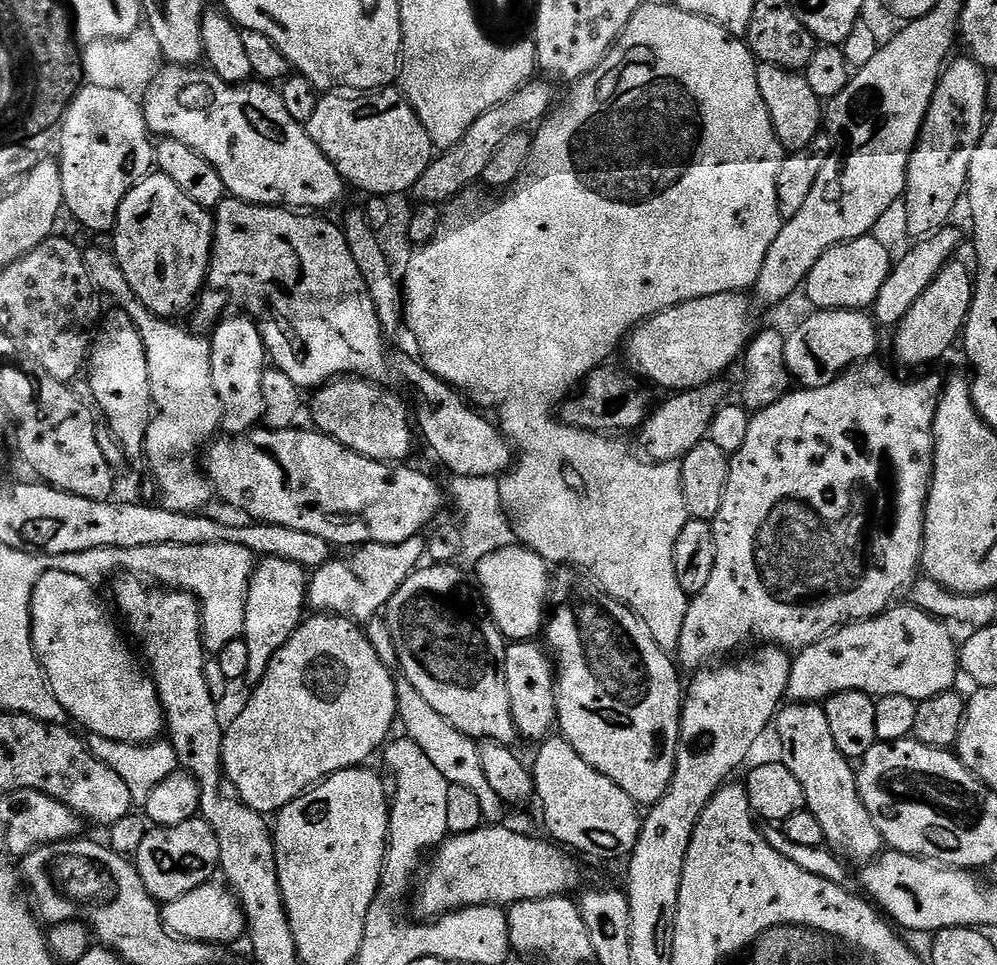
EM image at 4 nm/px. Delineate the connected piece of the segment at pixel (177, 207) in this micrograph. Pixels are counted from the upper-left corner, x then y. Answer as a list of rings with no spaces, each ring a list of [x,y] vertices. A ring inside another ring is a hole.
[[[158,170],[139,180],[126,194],[122,206],[118,210],[116,227],[111,233],[112,248],[116,251],[116,264],[128,283],[127,291],[161,318],[180,318],[184,311],[197,303],[208,279],[208,263],[212,260],[212,237],[214,235],[214,216],[211,211],[198,202],[186,198],[178,185],[170,182]]]

